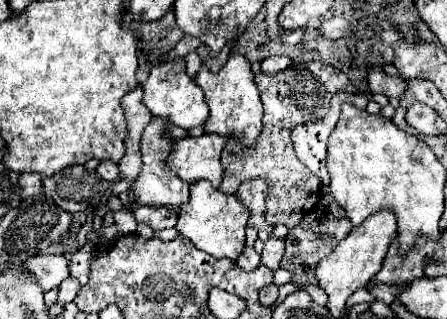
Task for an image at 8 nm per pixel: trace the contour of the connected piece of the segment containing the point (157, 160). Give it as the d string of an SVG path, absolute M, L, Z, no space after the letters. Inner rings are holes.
M151 118L151 122L147 124L143 138L141 138L141 152L143 152L143 170L139 174L139 178L133 182L131 190L135 194L137 204L141 206L169 206L169 208L179 208L181 204L185 204L185 200L189 200L189 184L185 184L185 180L181 180L167 164L167 156L173 150L175 138L169 136L171 122L163 120L163 118Z

